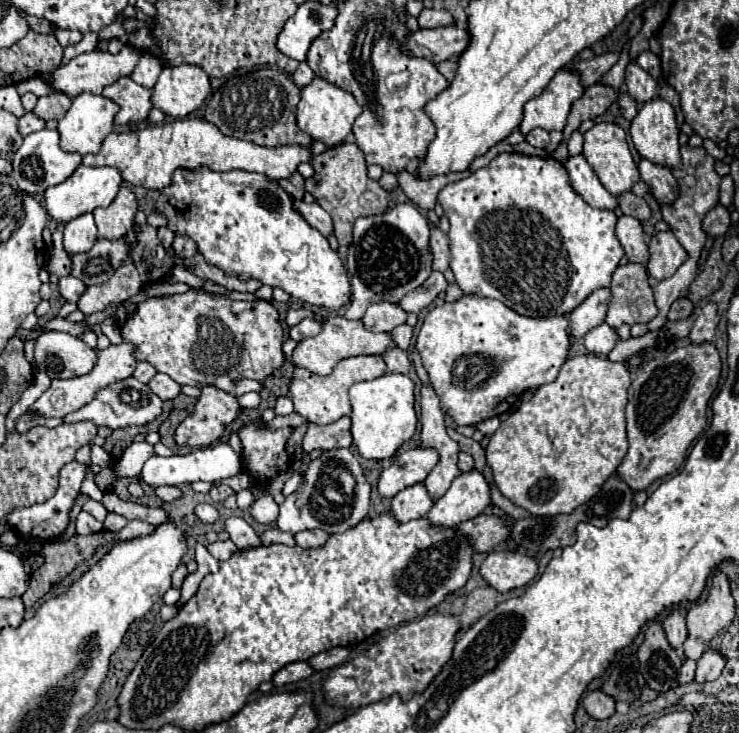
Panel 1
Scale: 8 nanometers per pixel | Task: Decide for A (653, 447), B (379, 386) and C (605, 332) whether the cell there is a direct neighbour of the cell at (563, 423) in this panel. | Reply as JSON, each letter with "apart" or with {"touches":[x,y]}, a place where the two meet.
{"A":{"touches":[625,422]},"B":"apart","C":{"touches":[597,354]}}

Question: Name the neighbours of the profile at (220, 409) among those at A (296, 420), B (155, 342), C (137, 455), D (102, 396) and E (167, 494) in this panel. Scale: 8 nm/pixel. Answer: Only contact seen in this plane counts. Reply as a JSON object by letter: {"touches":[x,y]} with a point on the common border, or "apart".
{"A":"apart","B":{"touches":[216,386]},"C":"apart","D":"apart","E":"apart"}

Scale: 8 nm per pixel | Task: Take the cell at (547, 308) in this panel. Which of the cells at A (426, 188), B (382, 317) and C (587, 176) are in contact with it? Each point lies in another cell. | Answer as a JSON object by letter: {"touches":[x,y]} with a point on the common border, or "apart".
{"A":{"touches":[451,183]},"B":"apart","C":{"touches":[581,195]}}

